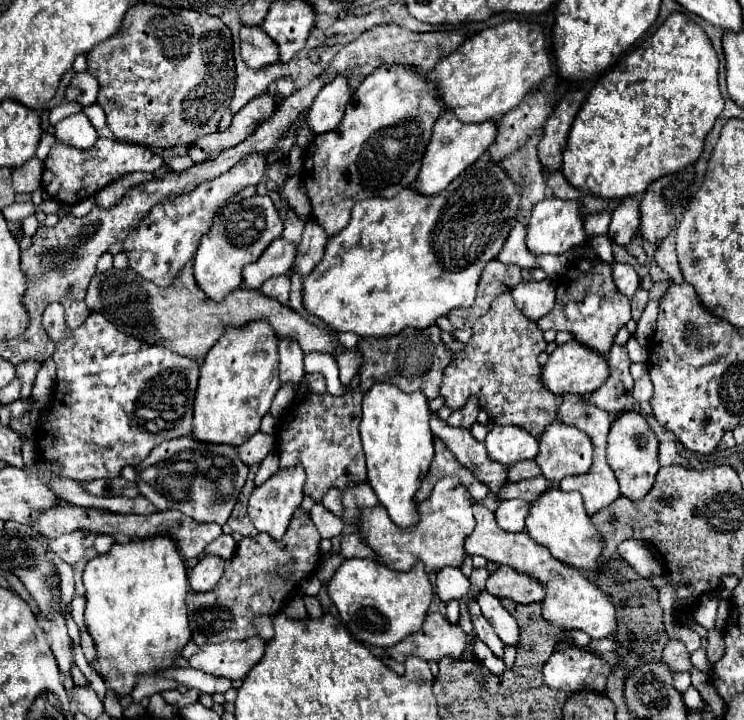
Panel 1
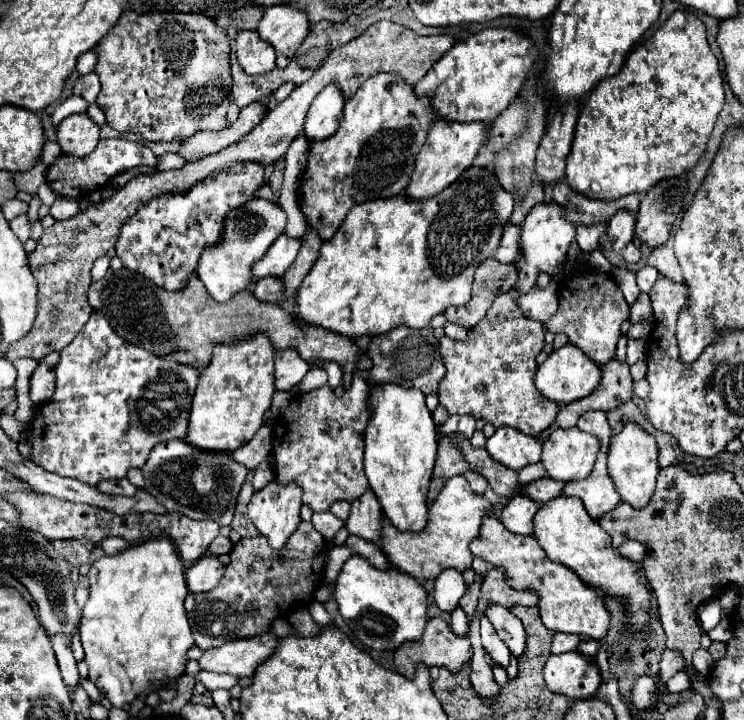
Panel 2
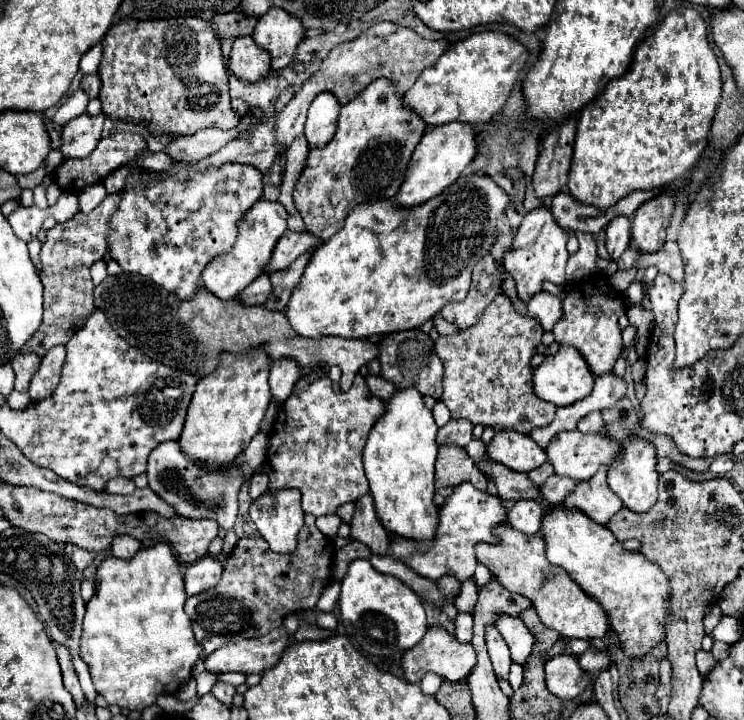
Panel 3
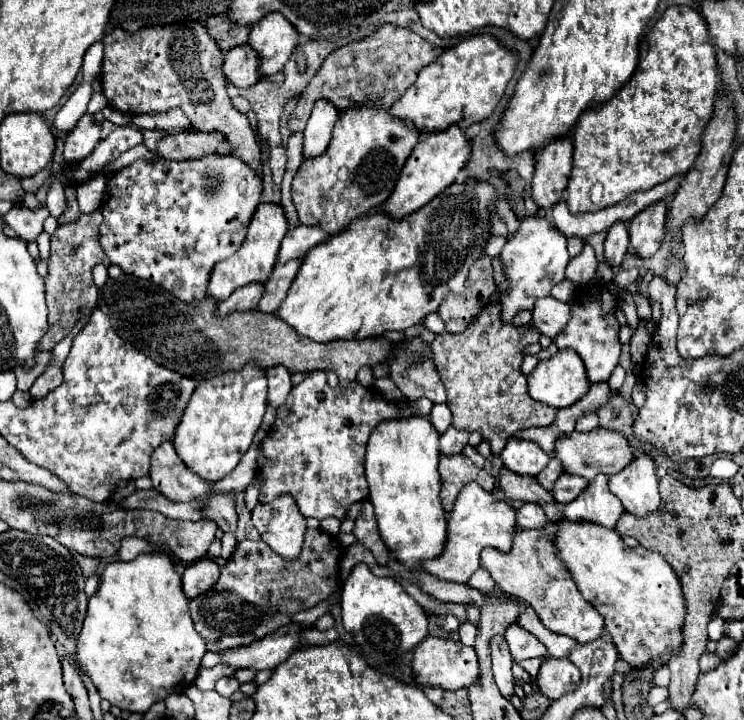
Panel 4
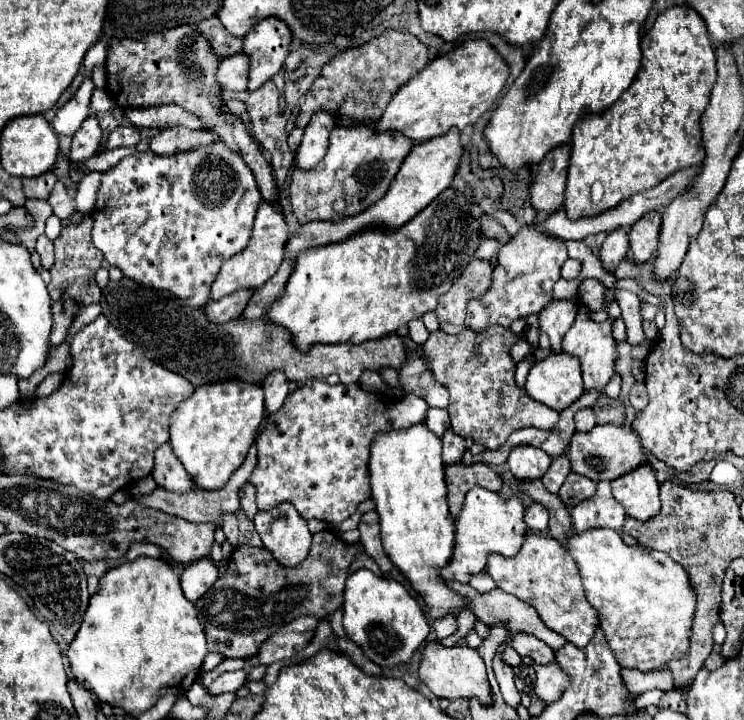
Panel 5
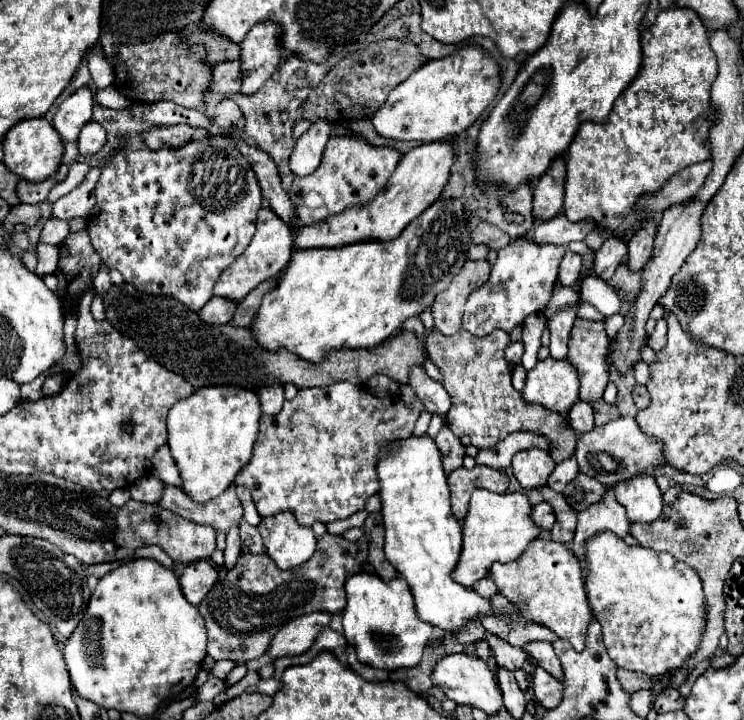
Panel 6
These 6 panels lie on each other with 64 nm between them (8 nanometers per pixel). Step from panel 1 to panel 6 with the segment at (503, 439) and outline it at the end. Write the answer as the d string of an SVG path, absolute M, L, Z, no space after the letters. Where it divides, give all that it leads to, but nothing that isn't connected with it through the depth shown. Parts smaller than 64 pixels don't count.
M530 448L512 458L512 472L522 488L538 488L544 486L556 462L550 458L546 450Z

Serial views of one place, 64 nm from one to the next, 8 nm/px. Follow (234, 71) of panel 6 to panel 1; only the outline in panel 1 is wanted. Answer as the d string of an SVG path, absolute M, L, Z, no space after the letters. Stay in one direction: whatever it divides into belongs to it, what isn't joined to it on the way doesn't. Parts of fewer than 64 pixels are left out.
M242 26L240 30L240 50L242 58L250 68L262 68L278 62L280 52L262 26Z

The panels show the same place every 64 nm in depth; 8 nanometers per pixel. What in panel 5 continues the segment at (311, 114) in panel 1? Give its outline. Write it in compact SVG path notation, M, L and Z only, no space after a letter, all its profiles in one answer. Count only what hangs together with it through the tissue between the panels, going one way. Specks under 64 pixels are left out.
M320 110L316 114L312 114L306 130L304 130L304 138L302 144L298 148L296 154L296 168L302 170L310 170L312 166L316 166L316 162L320 162L328 150L328 136L332 132L334 124L334 116L326 110Z

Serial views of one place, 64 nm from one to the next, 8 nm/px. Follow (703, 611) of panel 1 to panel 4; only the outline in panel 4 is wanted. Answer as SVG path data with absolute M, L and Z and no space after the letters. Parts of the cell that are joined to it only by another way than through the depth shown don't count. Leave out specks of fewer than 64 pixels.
M716 614L716 618L712 618L712 622L708 622L708 636L710 636L710 640L720 640L722 638L722 624L724 624L724 620Z

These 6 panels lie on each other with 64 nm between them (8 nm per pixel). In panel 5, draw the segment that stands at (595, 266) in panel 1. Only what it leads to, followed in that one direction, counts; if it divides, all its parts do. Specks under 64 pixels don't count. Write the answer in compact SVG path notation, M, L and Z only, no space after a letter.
M580 304L576 320L562 340L562 350L568 352L568 354L574 354L582 364L584 390L592 390L592 388L602 390L608 384L608 380L614 376L614 364L616 364L618 352L616 352L616 340L612 336L612 324L614 324L612 318L608 318L604 322L594 322L590 318L588 306Z

